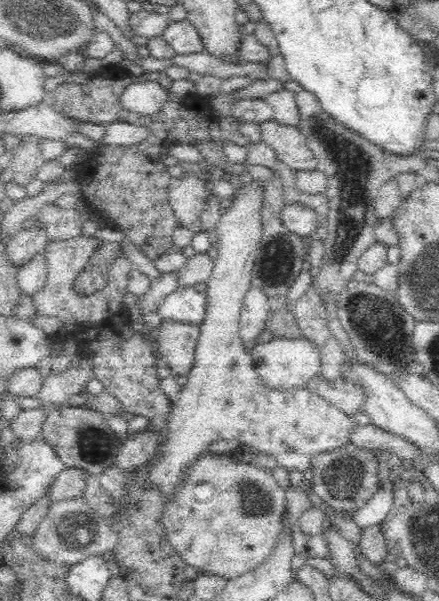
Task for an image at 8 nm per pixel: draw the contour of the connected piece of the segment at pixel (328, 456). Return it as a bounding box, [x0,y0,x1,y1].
[309,445,379,513]

